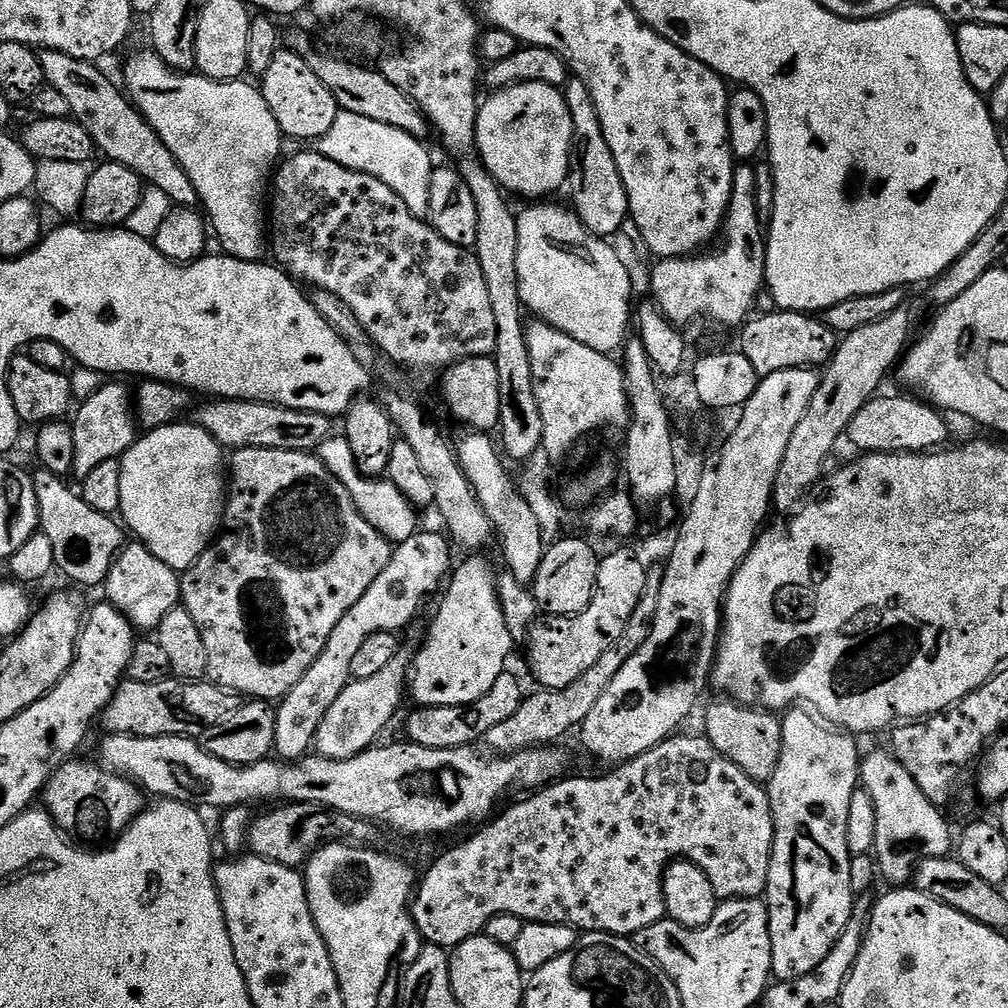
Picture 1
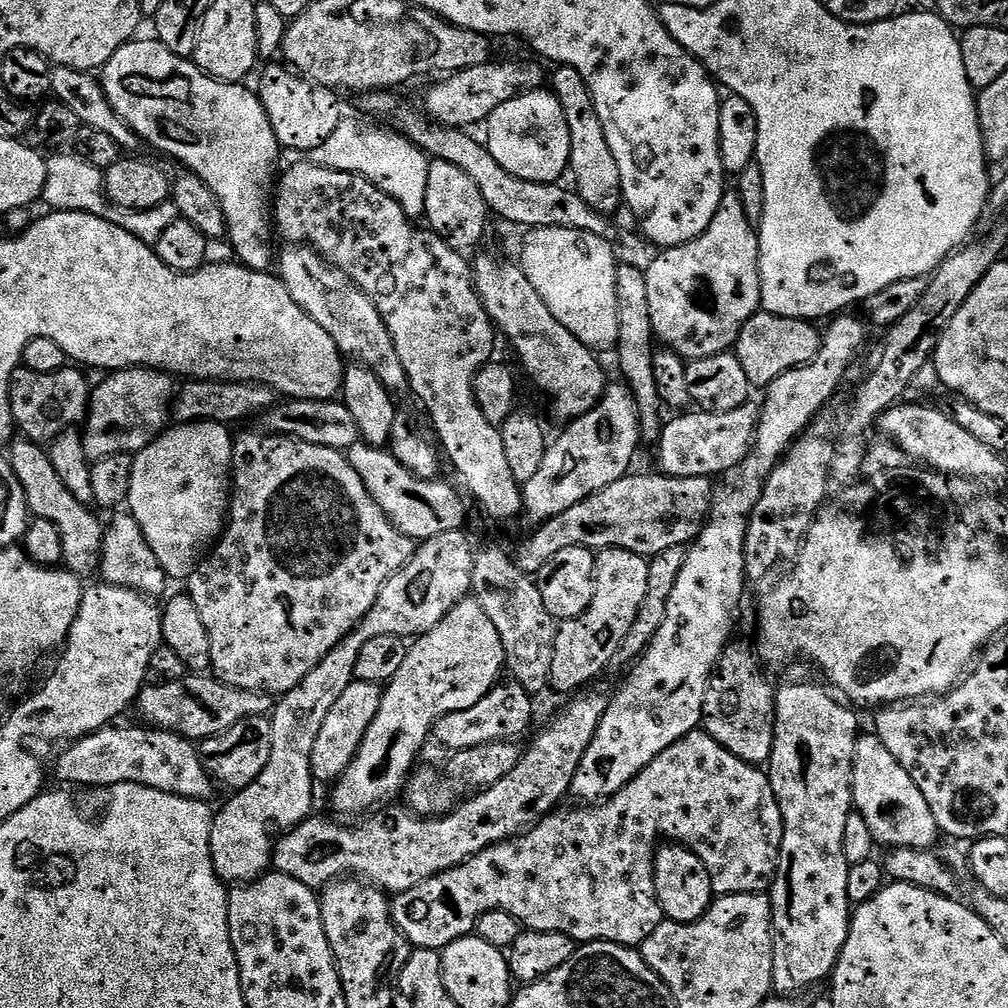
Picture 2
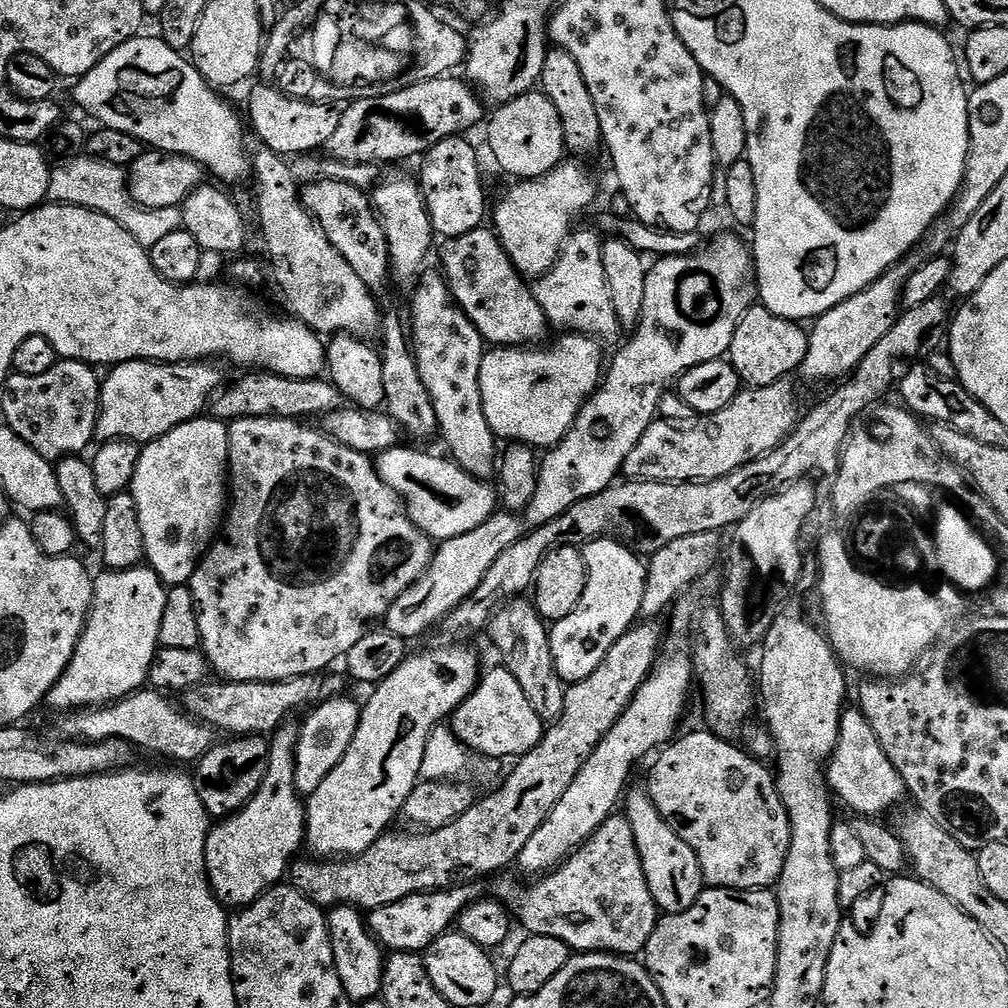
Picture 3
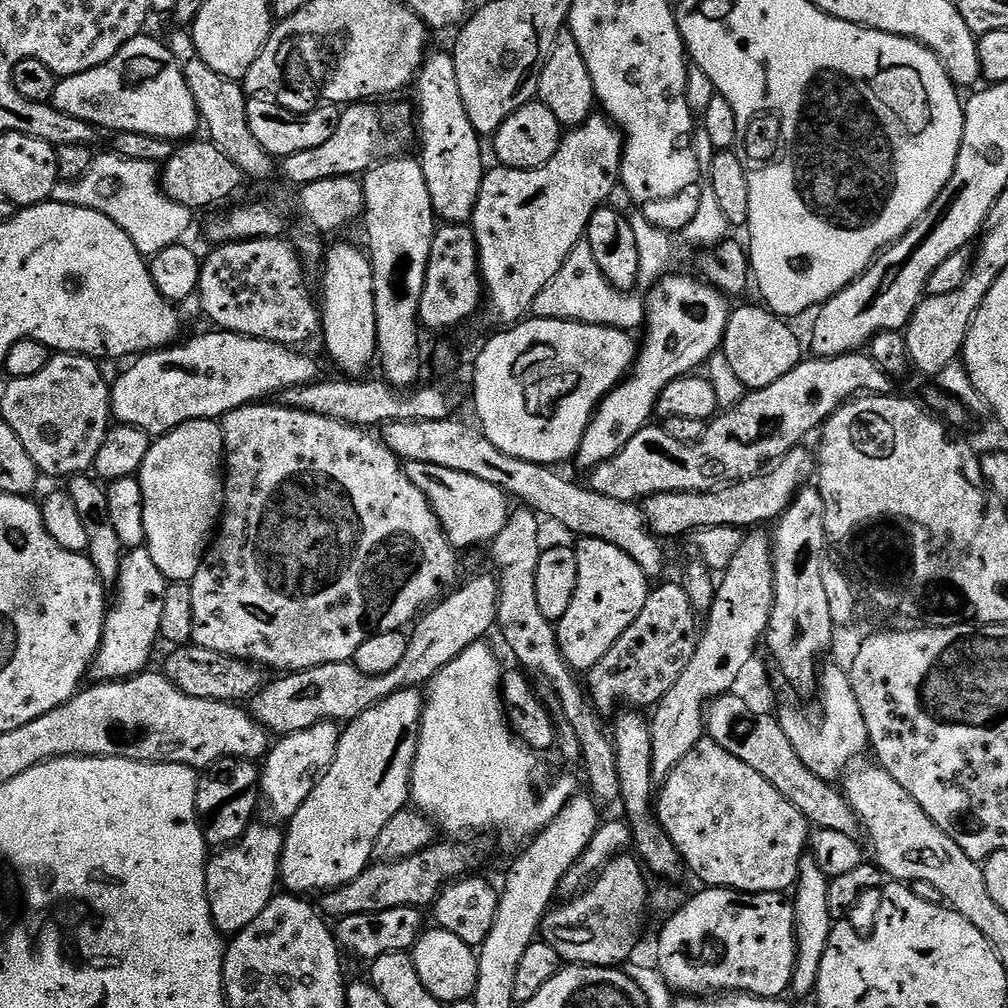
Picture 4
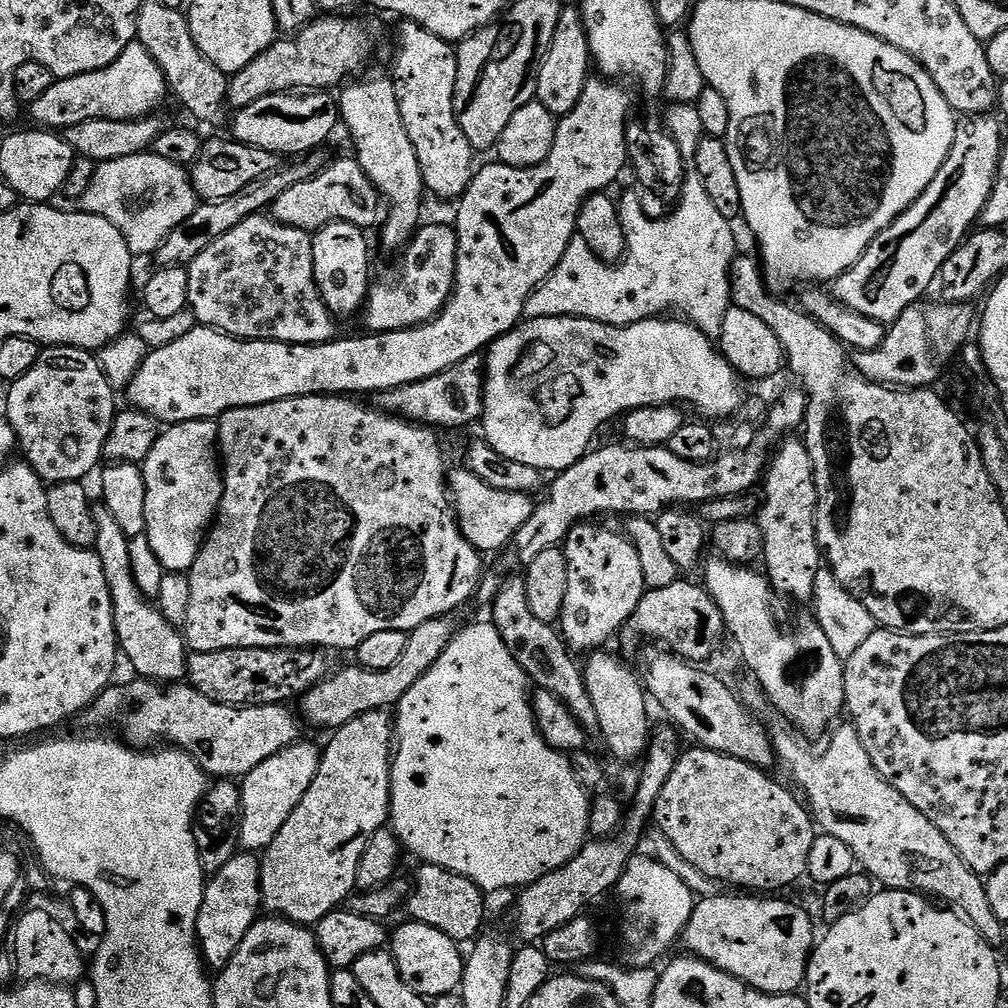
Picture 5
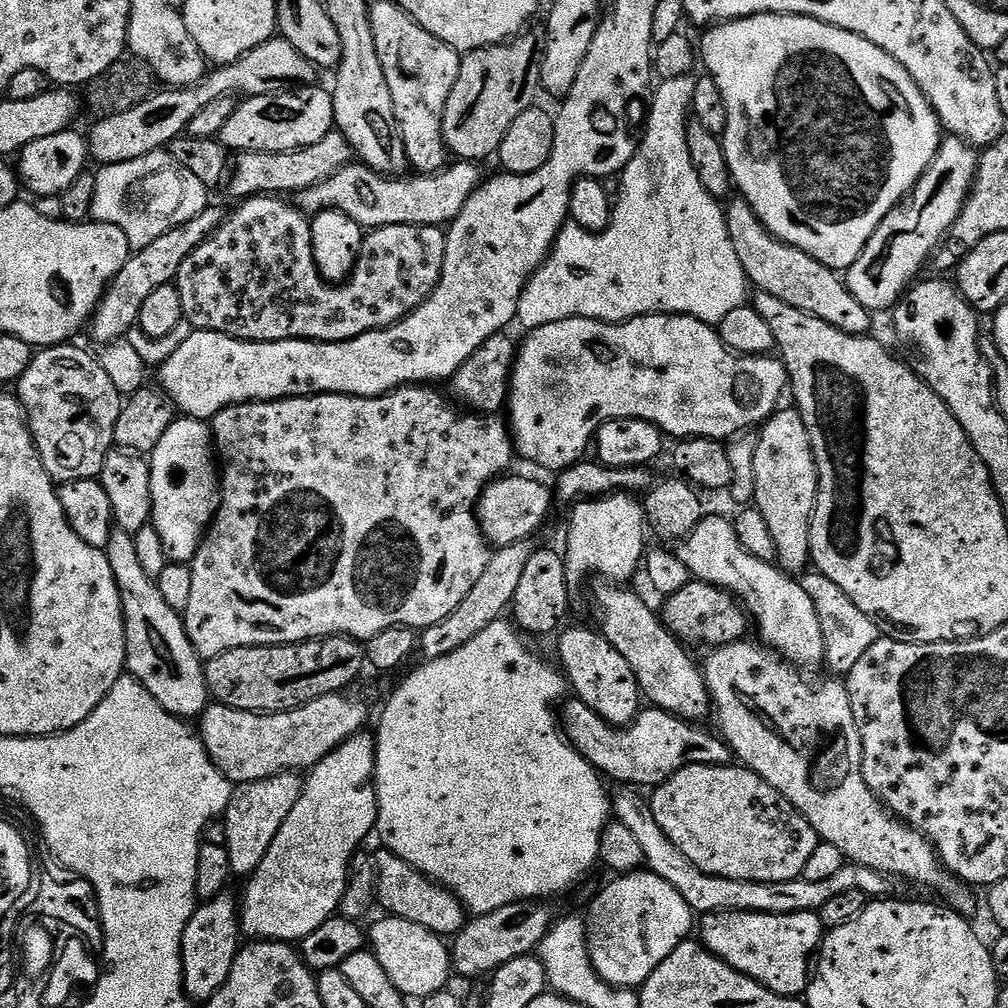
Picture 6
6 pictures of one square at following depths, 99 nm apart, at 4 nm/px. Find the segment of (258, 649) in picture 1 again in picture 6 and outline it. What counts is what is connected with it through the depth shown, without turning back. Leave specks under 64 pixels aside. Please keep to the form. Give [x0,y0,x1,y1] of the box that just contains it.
[182,386,514,661]

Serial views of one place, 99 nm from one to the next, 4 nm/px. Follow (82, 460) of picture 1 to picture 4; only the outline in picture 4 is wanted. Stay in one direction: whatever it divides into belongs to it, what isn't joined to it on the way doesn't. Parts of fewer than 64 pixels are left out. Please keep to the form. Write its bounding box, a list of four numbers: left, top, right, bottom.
[111,330,317,438]

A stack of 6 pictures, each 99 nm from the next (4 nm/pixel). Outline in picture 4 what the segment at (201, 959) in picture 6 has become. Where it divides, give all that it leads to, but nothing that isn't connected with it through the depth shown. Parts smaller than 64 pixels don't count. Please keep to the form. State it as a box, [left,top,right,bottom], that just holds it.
[206,822,284,937]

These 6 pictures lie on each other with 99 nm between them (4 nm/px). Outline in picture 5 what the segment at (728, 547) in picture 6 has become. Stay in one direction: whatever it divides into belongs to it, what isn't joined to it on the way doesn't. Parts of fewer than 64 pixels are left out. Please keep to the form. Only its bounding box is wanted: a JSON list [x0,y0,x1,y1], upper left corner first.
[702,558,845,738]

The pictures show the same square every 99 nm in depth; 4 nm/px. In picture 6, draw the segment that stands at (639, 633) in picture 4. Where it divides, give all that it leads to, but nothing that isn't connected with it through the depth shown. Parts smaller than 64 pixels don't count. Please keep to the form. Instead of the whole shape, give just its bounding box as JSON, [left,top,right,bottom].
[662,579,750,650]

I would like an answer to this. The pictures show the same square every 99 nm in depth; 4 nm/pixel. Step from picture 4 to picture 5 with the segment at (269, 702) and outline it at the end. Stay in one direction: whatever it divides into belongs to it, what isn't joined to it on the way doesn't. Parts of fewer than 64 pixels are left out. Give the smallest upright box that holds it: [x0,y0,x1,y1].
[299,616,458,730]

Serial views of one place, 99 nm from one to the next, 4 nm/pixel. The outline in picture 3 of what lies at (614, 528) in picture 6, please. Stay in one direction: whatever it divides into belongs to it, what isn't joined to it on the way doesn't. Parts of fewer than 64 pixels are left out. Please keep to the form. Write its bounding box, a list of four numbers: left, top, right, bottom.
[548,539,646,685]

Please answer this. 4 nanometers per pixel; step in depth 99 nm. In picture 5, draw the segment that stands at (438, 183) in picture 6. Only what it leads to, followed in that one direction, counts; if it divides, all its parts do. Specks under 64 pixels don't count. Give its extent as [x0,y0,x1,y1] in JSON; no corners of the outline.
[270,158,386,234]

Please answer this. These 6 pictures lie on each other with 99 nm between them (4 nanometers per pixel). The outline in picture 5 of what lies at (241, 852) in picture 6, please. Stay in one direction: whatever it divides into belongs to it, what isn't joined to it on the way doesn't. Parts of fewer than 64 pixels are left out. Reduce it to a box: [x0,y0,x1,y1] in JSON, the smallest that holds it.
[238,742,322,854]

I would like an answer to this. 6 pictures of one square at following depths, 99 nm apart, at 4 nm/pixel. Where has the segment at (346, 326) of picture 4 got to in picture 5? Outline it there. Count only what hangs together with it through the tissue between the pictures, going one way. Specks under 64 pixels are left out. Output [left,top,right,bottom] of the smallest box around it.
[312,222,374,317]

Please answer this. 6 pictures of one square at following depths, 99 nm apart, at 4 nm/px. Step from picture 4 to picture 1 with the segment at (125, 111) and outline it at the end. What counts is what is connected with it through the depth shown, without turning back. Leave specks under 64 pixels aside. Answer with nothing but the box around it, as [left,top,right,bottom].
[122,51,282,262]

